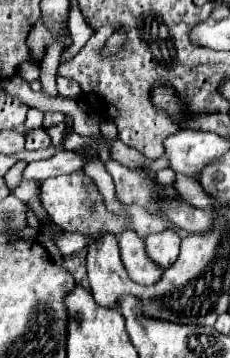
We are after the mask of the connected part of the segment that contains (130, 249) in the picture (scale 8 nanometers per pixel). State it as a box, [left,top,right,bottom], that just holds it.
[118,226,164,286]

